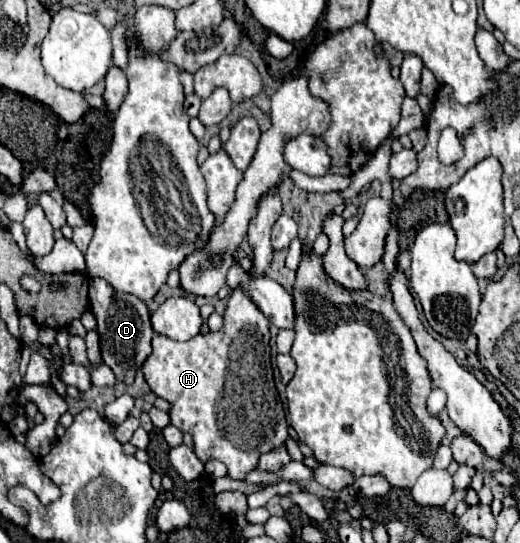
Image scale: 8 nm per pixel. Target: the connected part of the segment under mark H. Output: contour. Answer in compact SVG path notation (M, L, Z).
M234 290L230 294L226 312L224 312L224 328L218 332L198 334L186 342L170 340L162 334L154 334L152 338L152 354L142 364L142 372L152 392L160 398L166 398L172 404L170 420L182 432L190 432L194 438L194 452L202 462L216 458L226 464L228 476L234 480L244 480L248 472L258 466L258 458L264 452L270 452L278 446L284 446L288 438L288 424L284 408L278 400L278 392L274 386L272 364L270 364L270 322L258 308L254 308L252 300L242 292Z

